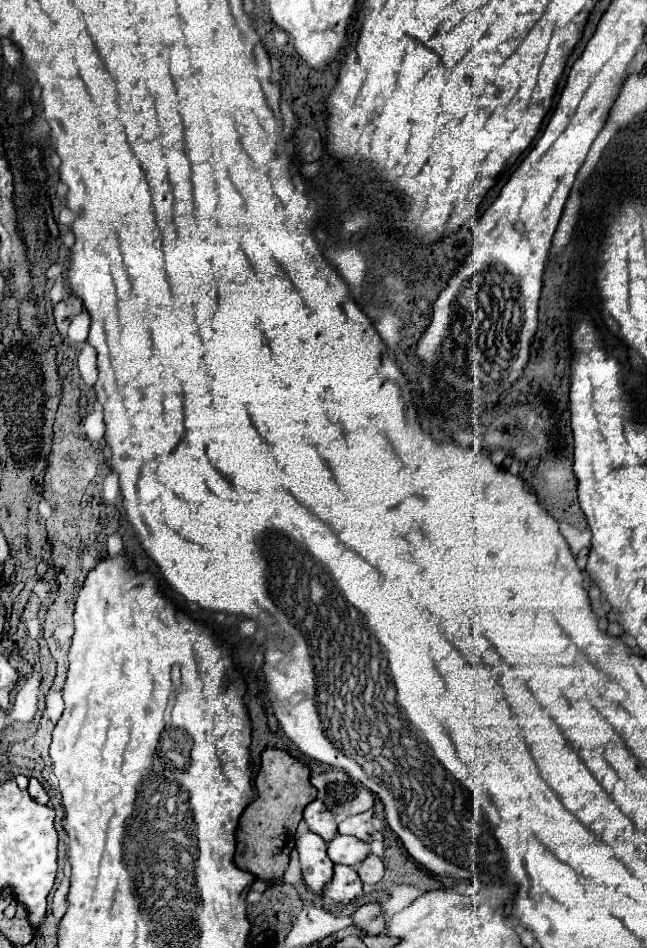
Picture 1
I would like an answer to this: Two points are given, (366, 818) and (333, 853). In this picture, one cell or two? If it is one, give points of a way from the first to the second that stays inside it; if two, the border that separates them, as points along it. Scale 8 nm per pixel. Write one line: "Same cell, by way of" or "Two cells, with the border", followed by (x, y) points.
Two cells, with the border (337, 833), (341, 833), (344, 835), (353, 835), (354, 837), (357, 837), (360, 841), (365, 841), (366, 843), (370, 844)

